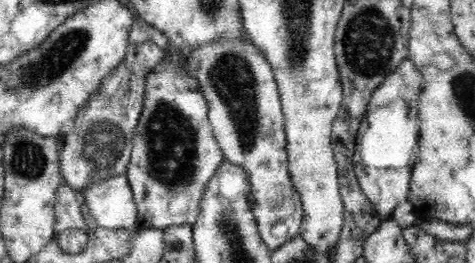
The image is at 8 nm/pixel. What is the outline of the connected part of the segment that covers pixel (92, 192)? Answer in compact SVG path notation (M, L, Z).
M126 174L92 181L81 196L98 226L109 229L137 226L137 204Z

